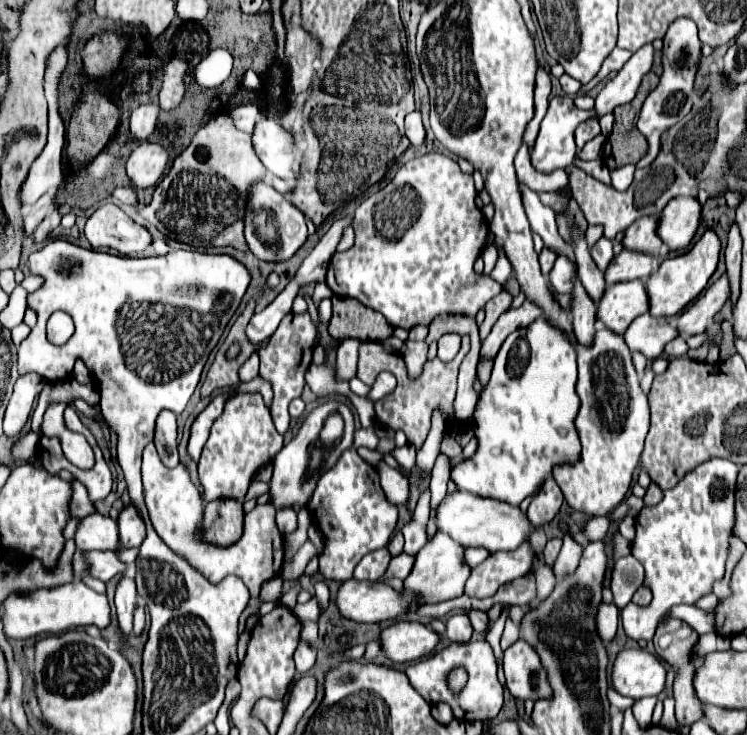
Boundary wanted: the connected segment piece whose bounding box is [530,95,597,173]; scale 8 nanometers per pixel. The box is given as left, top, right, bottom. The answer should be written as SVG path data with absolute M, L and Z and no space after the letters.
M561 95L561 97L553 97L549 101L549 109L545 119L541 121L540 130L535 141L535 145L531 154L532 166L541 172L549 173L557 168L565 168L573 164L577 148L574 139L574 132L579 123L591 119L593 115L597 115L595 109L583 111L579 109L573 99L569 95Z

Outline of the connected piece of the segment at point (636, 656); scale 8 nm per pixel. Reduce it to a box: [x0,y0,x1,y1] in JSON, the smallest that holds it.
[611,649,665,699]

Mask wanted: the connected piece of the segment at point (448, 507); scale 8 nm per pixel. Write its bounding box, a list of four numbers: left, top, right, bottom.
[435,491,531,553]

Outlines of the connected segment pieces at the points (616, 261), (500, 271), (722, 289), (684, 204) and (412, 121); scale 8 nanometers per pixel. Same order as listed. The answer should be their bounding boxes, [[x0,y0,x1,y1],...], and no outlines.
[[605,251,651,285],[491,251,511,285],[675,275,729,337],[657,197,701,249],[405,111,425,145]]

